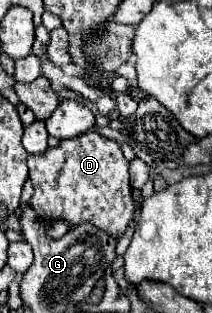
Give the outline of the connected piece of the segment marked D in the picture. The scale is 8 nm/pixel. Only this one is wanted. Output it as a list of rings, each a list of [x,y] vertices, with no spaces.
[[[92,130],[82,134],[82,138],[62,140],[58,148],[48,148],[44,154],[28,156],[28,170],[34,186],[30,206],[40,220],[66,220],[70,224],[92,222],[114,238],[124,234],[134,212],[134,202],[128,162],[118,142]]]

